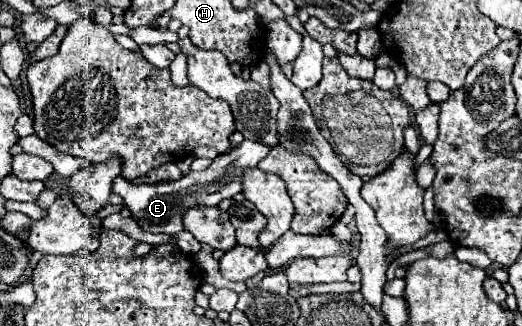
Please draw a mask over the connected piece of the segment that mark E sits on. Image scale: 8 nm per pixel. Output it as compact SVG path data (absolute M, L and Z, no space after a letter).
M244 141L230 153L218 155L206 171L192 171L178 181L154 183L154 185L132 185L128 179L118 177L112 185L112 193L124 199L124 205L132 211L136 223L150 233L176 235L184 229L182 215L196 205L218 205L222 199L230 199L242 191L242 173L246 167L256 167L260 159L268 155L268 147L258 141Z

